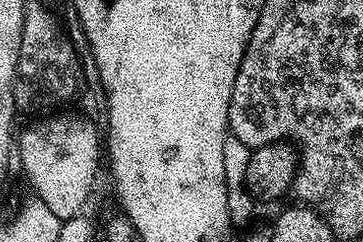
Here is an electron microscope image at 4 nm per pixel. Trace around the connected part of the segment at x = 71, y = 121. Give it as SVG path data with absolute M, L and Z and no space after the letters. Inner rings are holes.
M63 113L31 125L17 140L21 164L36 197L62 222L82 213L81 208L93 190L99 166L100 132L86 115Z

